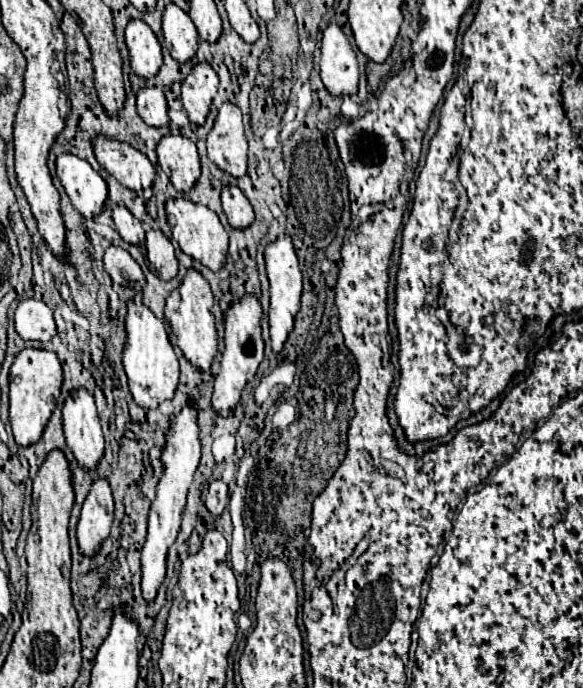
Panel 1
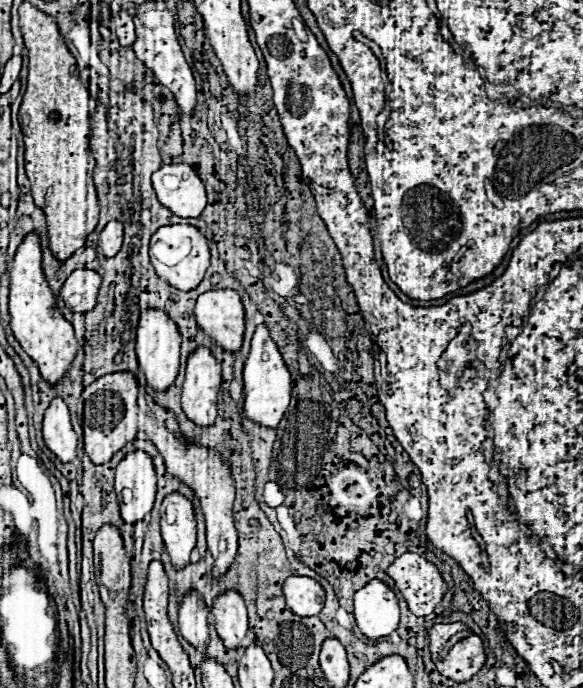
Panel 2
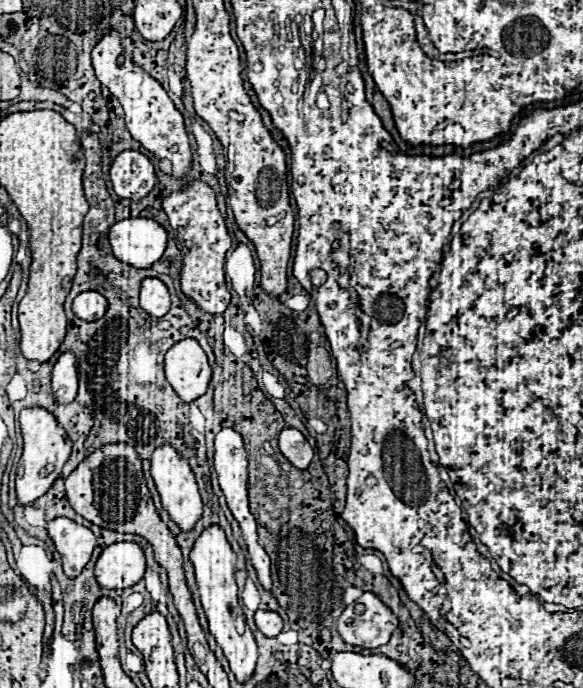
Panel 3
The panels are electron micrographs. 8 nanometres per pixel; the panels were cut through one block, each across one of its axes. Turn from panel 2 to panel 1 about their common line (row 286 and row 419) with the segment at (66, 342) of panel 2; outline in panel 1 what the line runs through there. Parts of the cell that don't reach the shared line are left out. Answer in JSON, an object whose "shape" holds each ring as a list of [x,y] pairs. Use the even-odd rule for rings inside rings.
{"shape":[[[24,348],[10,368],[10,426],[18,446],[32,446],[42,438],[62,388],[62,366],[54,352]]]}

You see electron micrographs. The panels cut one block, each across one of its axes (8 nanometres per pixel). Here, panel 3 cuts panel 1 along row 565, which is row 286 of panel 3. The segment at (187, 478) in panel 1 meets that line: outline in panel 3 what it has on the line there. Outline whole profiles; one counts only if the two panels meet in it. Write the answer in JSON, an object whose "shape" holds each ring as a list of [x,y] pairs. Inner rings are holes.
{"shape":[[[144,278],[142,280],[140,306],[156,318],[164,316],[170,310],[170,294],[160,278]]]}

